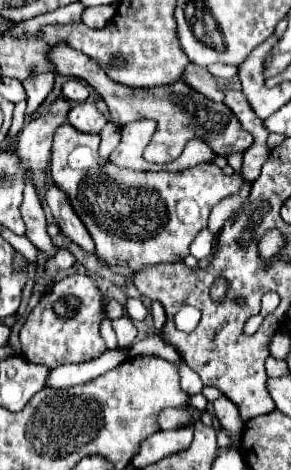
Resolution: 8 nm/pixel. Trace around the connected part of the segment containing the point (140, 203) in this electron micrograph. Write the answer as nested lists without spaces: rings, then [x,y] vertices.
[[[64,123],[54,135],[50,175],[56,187],[68,195],[72,209],[92,235],[96,243],[96,255],[110,267],[128,267],[132,271],[140,271],[152,263],[176,263],[178,259],[186,257],[194,237],[208,225],[212,207],[224,197],[236,193],[244,181],[240,175],[226,177],[214,163],[204,163],[204,167],[194,167],[184,175],[186,183],[154,183],[152,171],[126,171],[110,161],[100,159],[98,145],[100,135],[82,133]]]

